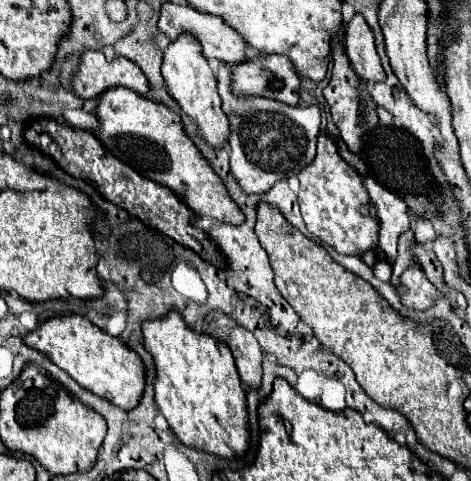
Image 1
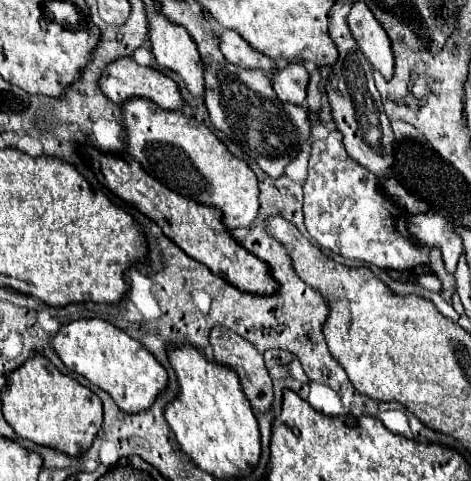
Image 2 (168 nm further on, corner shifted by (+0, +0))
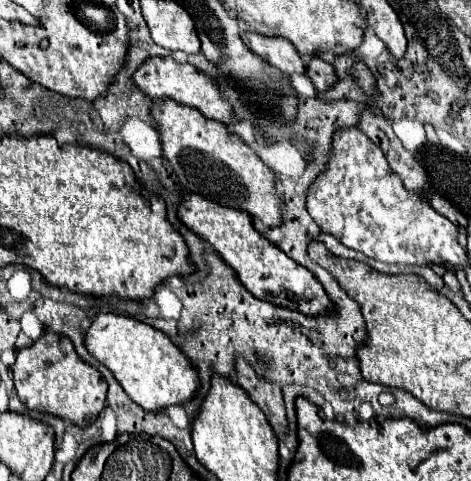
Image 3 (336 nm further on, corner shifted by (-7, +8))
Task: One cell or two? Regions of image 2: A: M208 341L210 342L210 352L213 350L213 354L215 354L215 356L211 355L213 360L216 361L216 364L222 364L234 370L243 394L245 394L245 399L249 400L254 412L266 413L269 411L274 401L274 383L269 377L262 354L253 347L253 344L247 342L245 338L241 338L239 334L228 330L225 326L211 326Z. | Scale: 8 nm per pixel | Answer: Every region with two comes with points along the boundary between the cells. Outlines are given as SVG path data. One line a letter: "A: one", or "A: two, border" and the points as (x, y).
A: one

